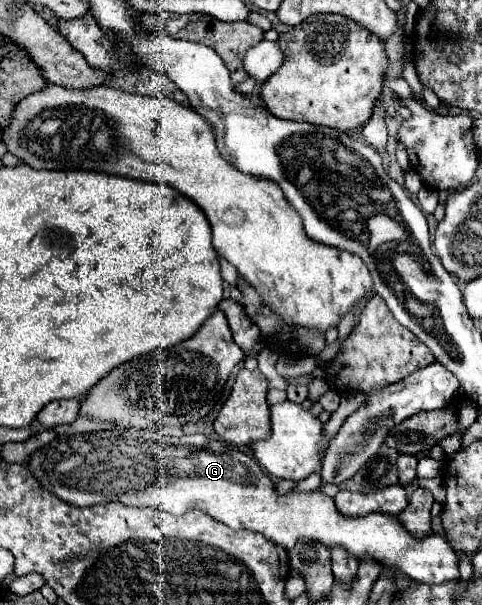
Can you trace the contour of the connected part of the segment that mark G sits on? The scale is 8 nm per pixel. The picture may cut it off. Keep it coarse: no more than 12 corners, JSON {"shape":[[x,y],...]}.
{"shape":[[204,434],[60,436],[26,464],[72,506],[202,510],[292,550],[372,556],[420,584],[460,578],[438,534],[278,496]]}

